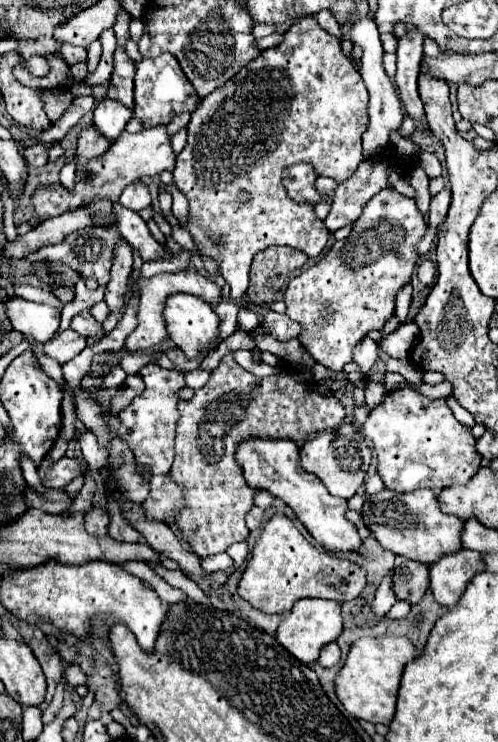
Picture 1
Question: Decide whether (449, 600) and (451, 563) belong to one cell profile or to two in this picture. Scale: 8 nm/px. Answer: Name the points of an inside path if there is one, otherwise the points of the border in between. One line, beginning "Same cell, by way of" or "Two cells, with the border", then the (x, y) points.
Same cell, by way of (447, 597), (442, 569)

